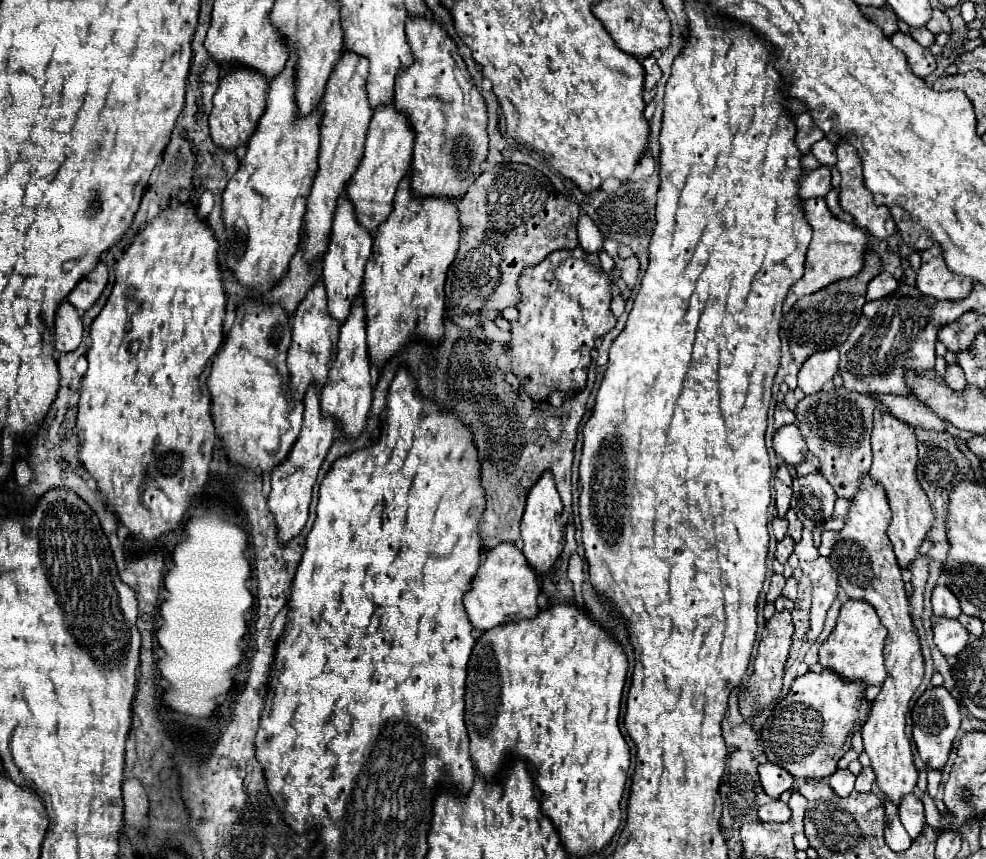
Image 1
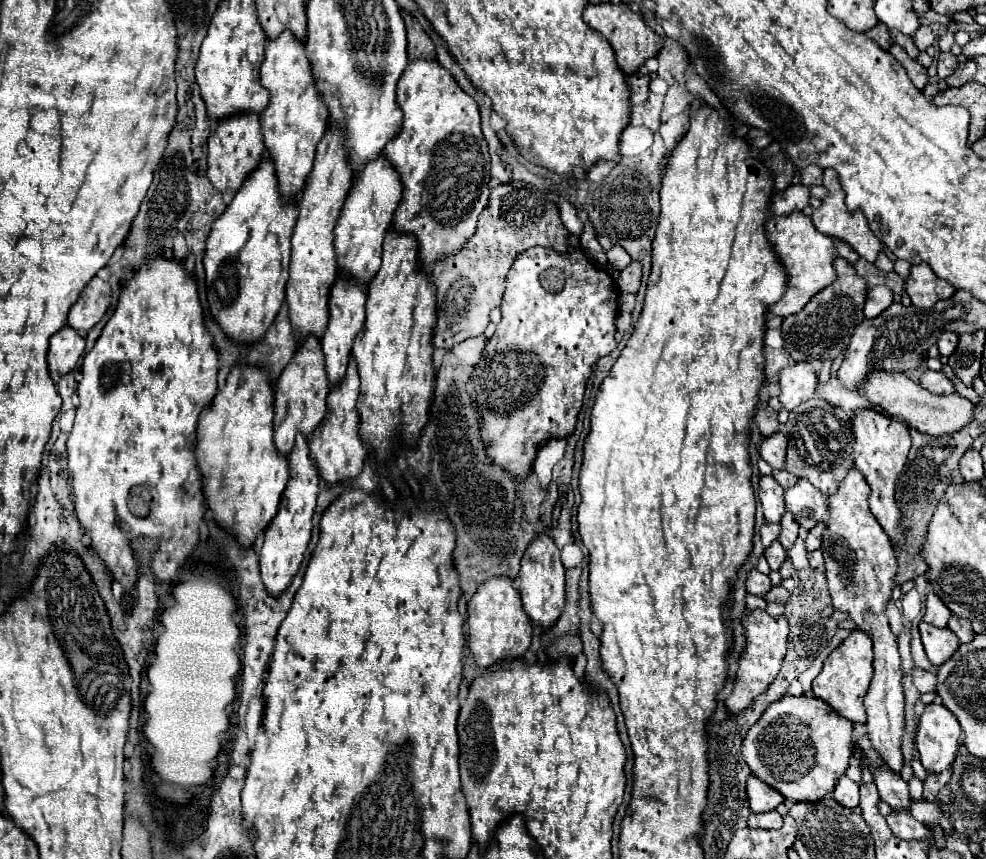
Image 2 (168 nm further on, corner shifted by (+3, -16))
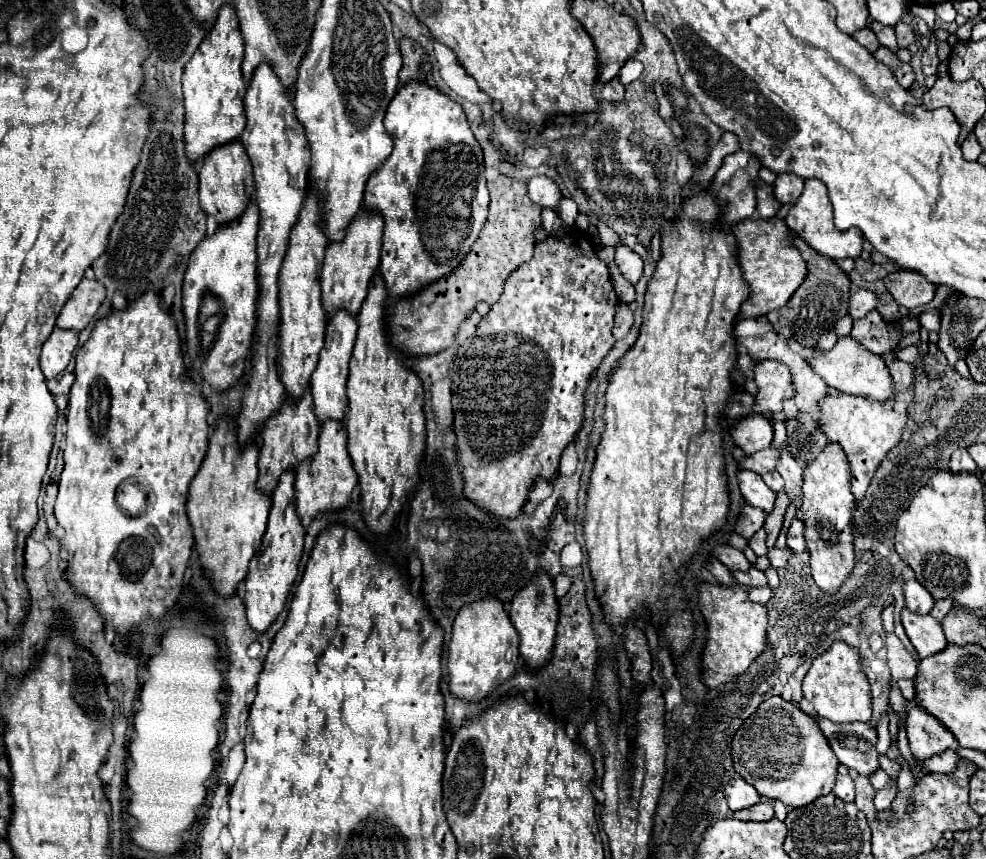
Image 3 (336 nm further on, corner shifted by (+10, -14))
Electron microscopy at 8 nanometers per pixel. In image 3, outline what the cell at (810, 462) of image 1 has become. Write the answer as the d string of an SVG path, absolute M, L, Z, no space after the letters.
M768 472L762 476L764 482L774 490L774 492L780 492L784 488L784 478L778 474L778 472Z

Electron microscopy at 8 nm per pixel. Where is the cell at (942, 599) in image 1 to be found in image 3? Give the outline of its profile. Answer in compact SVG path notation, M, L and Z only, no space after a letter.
M916 580L906 582L904 596L906 596L906 608L910 612L916 612L916 614L922 614L924 616L924 614L930 614L930 610L934 608L934 598Z

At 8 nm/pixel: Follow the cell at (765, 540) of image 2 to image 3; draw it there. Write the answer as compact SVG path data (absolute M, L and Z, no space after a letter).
M744 504L742 506L742 514L738 516L736 520L736 534L740 534L742 538L750 540L762 526L764 526L764 520L766 520L766 514L760 510L760 508L754 508L750 504Z

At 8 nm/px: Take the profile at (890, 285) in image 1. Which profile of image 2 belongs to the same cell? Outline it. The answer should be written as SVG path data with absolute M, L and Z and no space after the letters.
M875 286L867 290L865 300L865 318L877 318L885 308L893 304L893 294L887 286Z

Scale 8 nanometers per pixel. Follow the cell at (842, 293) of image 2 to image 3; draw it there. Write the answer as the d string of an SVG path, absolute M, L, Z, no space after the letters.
M804 240L794 242L794 246L802 252L802 258L808 264L808 278L802 282L802 286L796 290L796 294L790 298L790 302L768 314L768 322L776 330L776 334L784 340L796 340L800 346L814 348L822 334L828 330L834 330L834 324L838 318L848 314L850 306L850 278L846 272L842 272L832 258L826 258L812 250Z

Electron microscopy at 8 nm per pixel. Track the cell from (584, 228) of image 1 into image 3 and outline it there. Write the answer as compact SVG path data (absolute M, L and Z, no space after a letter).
M536 176L528 182L528 196L532 202L536 202L542 208L558 210L558 204L562 200L562 192L556 186L556 182L548 176Z

